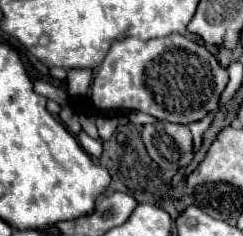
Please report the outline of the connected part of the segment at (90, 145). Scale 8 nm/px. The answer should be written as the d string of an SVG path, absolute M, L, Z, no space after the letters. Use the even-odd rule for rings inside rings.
M84 130L76 136L78 138L78 142L80 142L80 146L90 154L90 156L94 156L94 158L98 158L100 154L102 154L102 144L98 142L98 140L94 140L94 138L90 138Z

